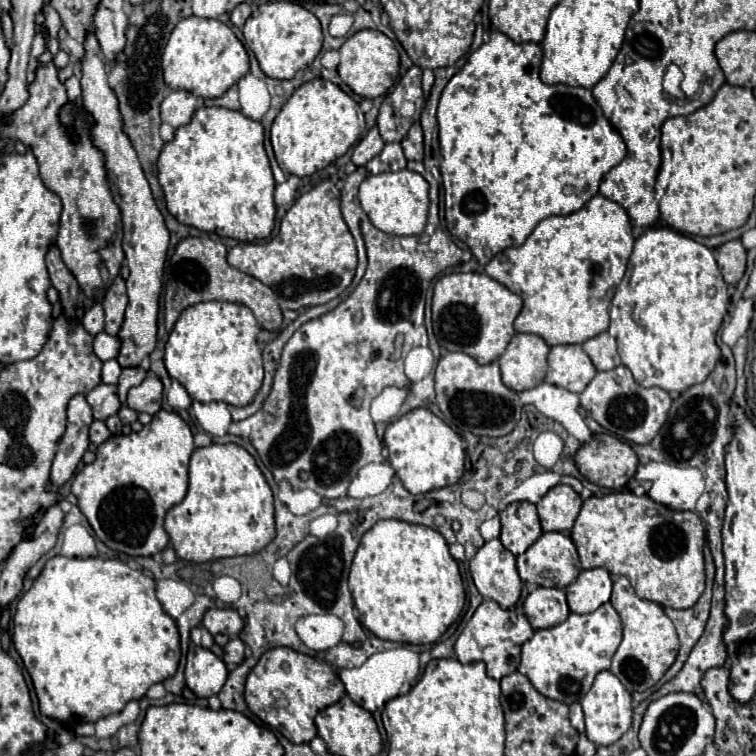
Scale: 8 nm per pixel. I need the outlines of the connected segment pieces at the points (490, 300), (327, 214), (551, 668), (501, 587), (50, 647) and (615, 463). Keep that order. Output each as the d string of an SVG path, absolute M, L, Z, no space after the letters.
M478 272L446 274L434 286L434 300L432 300L434 336L444 350L464 352L464 354L472 356L478 364L488 364L488 362L494 362L506 350L508 342L516 334L512 324L514 324L516 316L520 314L520 310L522 310L522 298L486 274L478 274Z
M326 180L302 194L282 218L276 238L240 242L228 252L228 264L270 286L282 310L300 310L326 304L340 296L352 282L358 256L356 242L340 214L340 190Z
M602 604L590 614L570 614L562 624L536 630L534 636L522 646L520 672L528 676L532 686L546 698L574 704L580 702L598 672L610 668L610 658L614 656L622 640L622 624L618 612L612 604Z
M498 538L488 540L470 560L470 574L478 592L502 608L512 608L522 592L516 558Z
M50 558L16 606L12 640L32 678L40 712L58 722L72 720L72 724L98 720L98 738L110 738L118 728L134 722L140 714L136 700L144 698L152 684L174 676L180 662L180 634L174 618L156 600L154 578L132 570L120 560Z
M594 434L590 442L586 442L578 448L578 452L574 454L574 462L576 462L576 468L580 470L580 474L588 482L598 484L602 488L610 488L610 490L624 488L638 468L636 452L626 442L622 442L610 434Z

